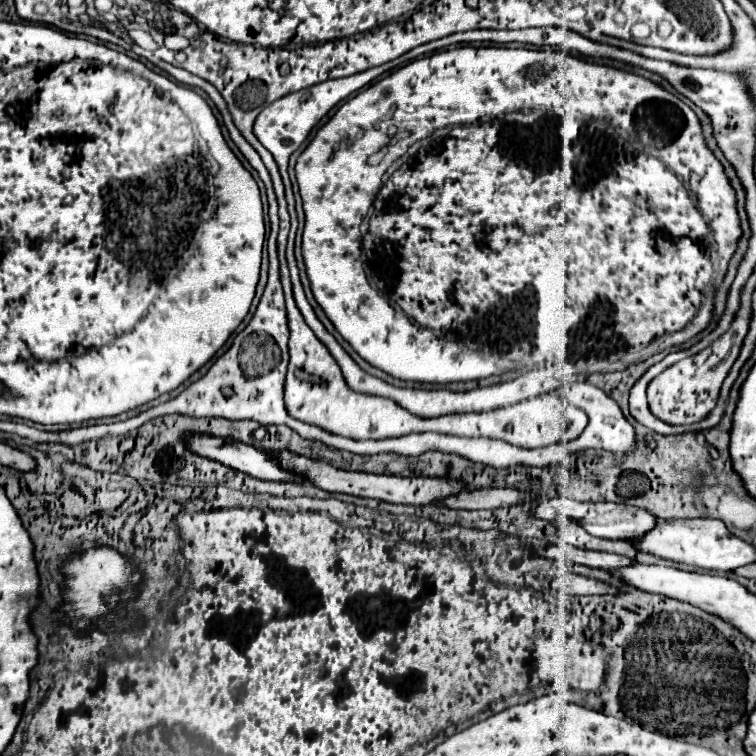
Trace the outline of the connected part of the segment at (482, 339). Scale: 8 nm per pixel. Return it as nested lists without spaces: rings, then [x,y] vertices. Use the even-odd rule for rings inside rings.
[[[460,46],[460,48],[452,48],[452,50],[444,50],[444,52],[436,52],[436,54],[432,54],[432,56],[426,56],[426,58],[422,58],[422,60],[414,60],[414,62],[410,62],[410,64],[408,64],[408,66],[404,66],[404,68],[400,68],[400,70],[396,70],[396,72],[392,72],[392,74],[388,74],[388,76],[386,76],[386,78],[382,78],[382,80],[378,80],[378,82],[374,82],[374,84],[370,84],[370,86],[368,86],[368,88],[366,88],[366,90],[362,90],[362,92],[360,92],[360,94],[358,94],[358,96],[356,96],[356,98],[352,98],[352,100],[348,100],[348,102],[344,102],[344,104],[342,104],[342,106],[340,106],[340,108],[338,108],[338,112],[336,112],[336,114],[334,114],[334,116],[332,116],[332,118],[330,118],[330,120],[328,120],[328,122],[326,122],[326,124],[324,124],[324,126],[322,126],[322,128],[320,128],[320,130],[318,130],[318,132],[316,132],[316,136],[314,136],[314,140],[312,140],[312,142],[310,142],[310,144],[308,144],[308,146],[306,146],[306,150],[304,150],[304,152],[302,152],[302,154],[300,154],[300,158],[298,158],[298,162],[296,162],[296,178],[298,178],[298,186],[300,186],[300,194],[302,194],[302,202],[304,202],[304,212],[306,212],[306,224],[304,224],[304,234],[302,234],[302,256],[304,256],[304,264],[306,264],[306,272],[308,272],[308,280],[310,280],[310,284],[312,284],[312,294],[314,294],[314,298],[316,298],[316,302],[318,302],[318,304],[320,304],[320,306],[322,306],[322,310],[324,310],[324,312],[326,312],[326,316],[328,316],[328,320],[330,320],[330,322],[332,322],[332,324],[334,324],[334,326],[336,326],[336,332],[338,332],[338,334],[342,334],[342,338],[344,338],[344,340],[346,340],[346,342],[350,342],[350,346],[352,346],[352,348],[354,348],[354,350],[356,350],[356,352],[358,352],[358,354],[360,354],[360,356],[362,356],[362,358],[364,358],[364,360],[366,360],[366,362],[368,362],[368,364],[372,364],[372,366],[376,366],[376,368],[380,368],[380,370],[384,370],[384,372],[388,372],[388,374],[392,374],[392,376],[394,376],[394,378],[400,378],[400,380],[412,380],[412,382],[432,382],[432,384],[448,384],[448,382],[460,382],[460,380],[480,380],[480,378],[486,378],[486,376],[494,376],[494,375],[497,375],[497,376],[499,376],[499,375],[502,375],[502,374],[504,374],[504,373],[506,373],[506,372],[508,372],[508,371],[513,371],[513,370],[519,370],[519,371],[522,371],[522,372],[524,372],[524,373],[528,373],[528,372],[532,372],[532,370],[536,370],[536,372],[537,372],[537,371],[538,371],[538,373],[550,373],[550,372],[552,372],[552,373],[554,373],[554,383],[556,383],[556,388],[555,388],[555,387],[554,387],[554,390],[551,390],[551,391],[549,391],[549,392],[556,392],[556,396],[558,396],[558,398],[560,398],[560,400],[562,400],[562,402],[564,402],[564,404],[566,404],[566,410],[564,410],[564,412],[566,412],[566,416],[576,416],[576,418],[578,418],[578,416],[584,416],[584,414],[586,414],[586,412],[584,412],[584,382],[586,382],[586,384],[592,384],[592,382],[590,382],[590,376],[594,376],[594,374],[610,374],[610,372],[616,372],[616,370],[620,370],[620,372],[622,372],[622,370],[626,370],[626,368],[628,368],[628,366],[630,366],[630,364],[636,364],[636,362],[642,362],[642,360],[646,360],[646,358],[650,358],[650,356],[654,356],[654,354],[658,354],[658,352],[662,352],[662,350],[666,350],[666,348],[672,348],[672,346],[680,346],[680,344],[684,344],[684,342],[688,342],[688,340],[690,340],[690,338],[694,338],[694,336],[696,336],[696,334],[700,334],[700,332],[702,332],[702,330],[704,330],[704,328],[706,328],[706,326],[708,326],[708,322],[710,322],[710,318],[712,318],[712,296],[714,296],[714,288],[712,288],[712,284],[714,284],[714,262],[712,262],[712,258],[710,258],[710,256],[712,256],[712,254],[714,254],[714,244],[712,244],[712,236],[714,236],[714,240],[716,240],[716,252],[718,252],[718,258],[720,258],[720,268],[718,268],[718,270],[722,270],[722,268],[724,268],[724,270],[726,270],[726,266],[728,266],[728,260],[730,260],[730,258],[732,258],[732,254],[734,254],[734,250],[736,250],[736,246],[738,246],[738,238],[740,238],[740,236],[742,236],[742,228],[740,228],[740,216],[738,216],[738,208],[736,208],[736,190],[734,190],[734,188],[732,188],[732,184],[730,184],[730,178],[728,178],[728,176],[726,176],[726,172],[724,172],[724,166],[722,166],[722,162],[720,162],[720,160],[718,160],[718,158],[716,158],[716,156],[714,156],[714,154],[712,154],[712,150],[710,150],[710,148],[708,148],[708,146],[706,146],[706,140],[704,140],[704,134],[702,134],[702,124],[700,124],[700,118],[698,118],[698,116],[696,116],[696,114],[694,114],[694,110],[692,110],[692,108],[690,108],[690,106],[688,106],[688,104],[684,104],[684,102],[682,102],[682,100],[680,100],[680,98],[678,98],[678,96],[674,96],[674,94],[672,94],[672,92],[668,92],[668,90],[666,90],[666,88],[662,88],[662,86],[660,86],[660,84],[656,84],[656,82],[652,82],[652,80],[648,80],[648,78],[644,78],[644,76],[638,76],[638,74],[634,74],[634,72],[628,72],[628,70],[620,70],[620,68],[614,68],[614,66],[606,66],[606,64],[596,64],[596,62],[590,62],[590,60],[584,60],[584,58],[580,58],[580,56],[572,56],[572,54],[568,54],[568,52],[556,52],[556,50],[530,50],[530,48],[498,48],[498,46],[480,46],[480,48],[474,48],[474,46]],[[524,108],[546,108],[546,110],[547,110],[547,112],[530,112],[530,114],[526,114],[526,112],[518,112],[518,110],[524,110]],[[608,122],[612,122],[612,124],[618,124],[618,126],[622,126],[622,128],[624,128],[624,130],[628,130],[628,128],[630,128],[630,134],[632,134],[632,126],[634,126],[634,130],[636,130],[636,134],[638,134],[638,138],[640,138],[640,142],[644,142],[644,146],[646,146],[646,150],[650,150],[650,152],[644,152],[644,146],[642,146],[642,144],[636,144],[636,142],[634,142],[634,140],[630,140],[630,138],[628,138],[628,136],[626,136],[626,134],[624,134],[624,130],[622,130],[622,128],[616,128],[616,126],[612,126],[612,124],[608,124]],[[444,126],[452,126],[452,128],[450,128],[450,134],[448,134],[448,136],[444,136],[444,138],[442,138],[442,140],[438,140],[438,142],[434,142],[434,146],[430,146],[430,148],[426,148],[426,150],[420,150],[420,152],[418,152],[418,154],[416,154],[416,156],[414,156],[414,158],[412,158],[412,160],[410,160],[410,162],[408,162],[408,164],[402,164],[402,166],[400,166],[400,168],[398,168],[398,170],[396,170],[396,172],[392,172],[392,174],[390,174],[390,176],[388,176],[388,180],[386,180],[386,182],[384,182],[384,186],[382,186],[382,176],[384,176],[384,172],[386,172],[386,170],[388,170],[388,166],[391,166],[391,165],[392,165],[392,163],[393,163],[393,162],[394,162],[394,161],[396,161],[396,160],[397,160],[397,159],[399,159],[399,158],[400,158],[400,157],[402,157],[402,156],[403,156],[403,155],[404,155],[404,154],[405,154],[405,153],[406,153],[406,152],[407,152],[407,150],[408,150],[408,146],[411,146],[411,145],[413,145],[413,144],[414,144],[414,142],[416,142],[416,140],[422,140],[422,139],[425,139],[425,138],[426,138],[426,136],[430,136],[430,134],[432,134],[432,132],[434,132],[434,130],[436,130],[436,128],[444,128]],[[404,132],[406,132],[406,134],[408,134],[408,136],[404,136],[404,138],[403,138],[403,139],[399,139],[399,140],[397,140],[397,141],[396,141],[396,142],[394,142],[394,143],[393,143],[393,144],[392,144],[392,145],[390,145],[390,146],[389,146],[389,148],[388,148],[388,152],[387,152],[387,153],[386,153],[386,154],[385,154],[385,156],[384,156],[384,158],[383,158],[383,159],[382,159],[382,161],[381,161],[381,162],[380,162],[380,163],[379,163],[379,164],[378,164],[378,166],[370,166],[370,164],[366,164],[366,160],[368,160],[368,158],[370,158],[370,156],[372,156],[372,154],[374,154],[374,152],[378,152],[378,150],[380,150],[380,148],[384,148],[384,140],[386,140],[386,142],[390,142],[390,140],[392,140],[392,138],[396,138],[396,136],[400,136],[400,134],[404,134]],[[692,192],[694,192],[694,194],[696,194],[696,196],[698,196],[698,206],[700,206],[700,212],[702,212],[702,214],[704,214],[704,216],[702,216],[702,214],[700,214],[700,212],[698,212],[698,208],[696,208],[696,202],[694,202],[694,198],[692,198]],[[377,194],[378,194],[378,200],[376,200],[376,202],[378,202],[378,208],[374,208],[374,210],[372,210],[372,214],[370,214],[370,220],[368,220],[368,232],[366,232],[366,234],[364,234],[364,236],[362,236],[362,252],[364,252],[364,258],[366,258],[366,260],[368,260],[368,262],[366,262],[366,264],[368,264],[368,268],[370,268],[370,270],[372,270],[372,278],[368,278],[368,282],[366,282],[366,280],[364,280],[364,270],[362,270],[362,268],[360,268],[360,222],[362,222],[362,218],[364,218],[364,216],[366,216],[366,215],[367,215],[367,214],[368,214],[368,212],[369,212],[369,210],[370,210],[370,209],[371,209],[371,207],[372,207],[372,206],[373,206],[373,203],[374,203],[374,198],[376,198],[376,196],[377,196]],[[400,310],[404,310],[404,312],[406,312],[406,314],[408,314],[408,316],[410,316],[410,318],[414,318],[414,322],[416,322],[416,324],[420,324],[420,326],[422,326],[422,328],[416,328],[416,324],[412,324],[412,320],[408,320],[408,316],[404,316],[404,312],[400,312]],[[542,316],[562,316],[562,318],[564,318],[564,324],[584,324],[584,332],[582,332],[582,330],[578,330],[578,332],[574,332],[574,336],[572,336],[572,338],[576,338],[576,340],[574,340],[574,344],[572,344],[572,354],[582,354],[582,355],[580,355],[580,358],[578,358],[578,357],[577,357],[577,358],[574,358],[574,364],[572,364],[572,362],[570,362],[570,366],[572,366],[572,372],[574,372],[574,374],[576,374],[576,376],[578,376],[578,374],[584,374],[584,354],[586,354],[586,366],[590,366],[590,368],[586,368],[586,374],[584,374],[584,376],[578,376],[578,378],[574,378],[574,380],[570,380],[570,382],[564,382],[564,384],[560,384],[560,376],[556,376],[556,370],[558,370],[558,364],[560,364],[560,362],[564,362],[564,360],[566,360],[566,356],[568,356],[568,348],[570,348],[570,346],[568,346],[568,344],[566,344],[566,348],[564,348],[564,328],[562,328],[562,332],[560,332],[560,334],[556,334],[556,328],[554,328],[554,342],[548,342],[548,340],[546,340],[546,342],[544,342],[544,338],[542,338]],[[642,336],[650,336],[650,344],[646,344],[646,348],[644,348],[644,350],[646,350],[646,352],[644,352],[644,350],[642,350],[642,352],[634,352],[634,350],[638,350],[638,348],[632,348],[632,346],[634,346],[634,344],[632,344],[632,342],[634,342],[634,338],[636,338],[636,342],[638,342],[638,340],[640,340],[640,338],[642,338]],[[532,340],[540,340],[540,348],[548,348],[548,352],[552,352],[552,356],[556,356],[556,358],[554,358],[554,362],[546,362],[546,364],[542,364],[542,366],[536,366],[536,368],[530,368],[530,366],[534,366],[534,354],[532,354]]]

